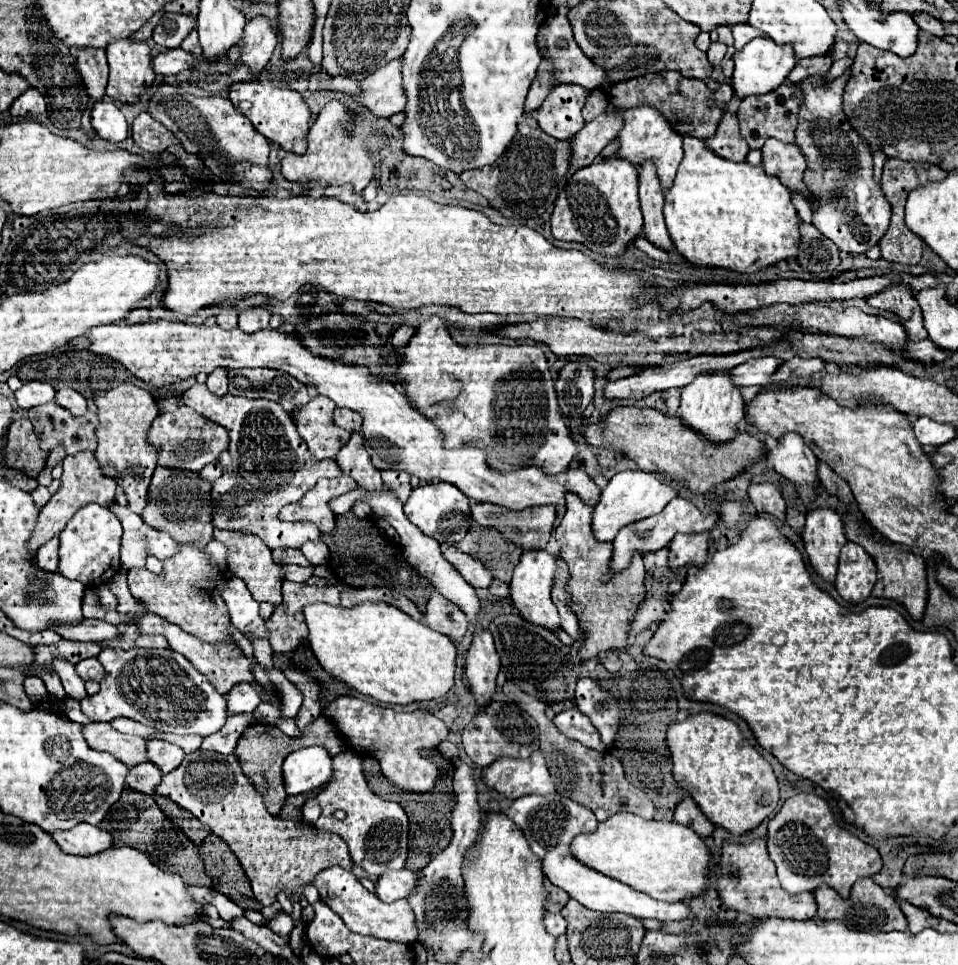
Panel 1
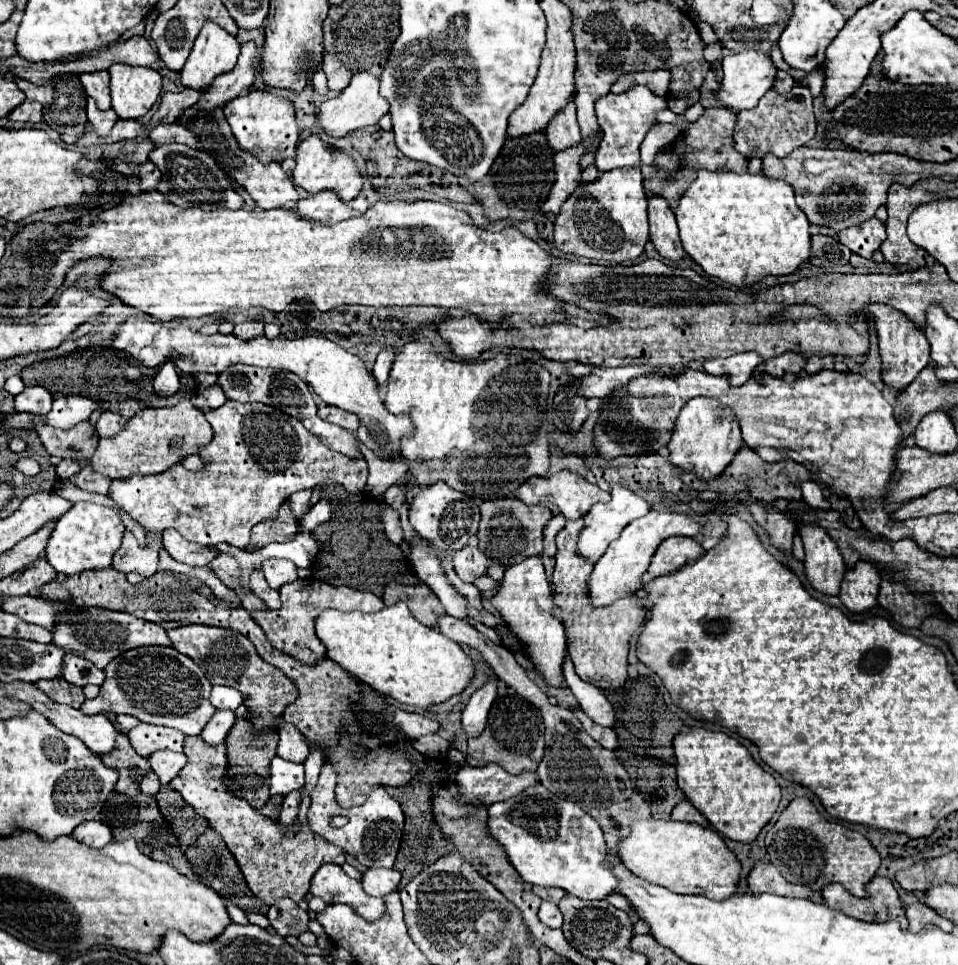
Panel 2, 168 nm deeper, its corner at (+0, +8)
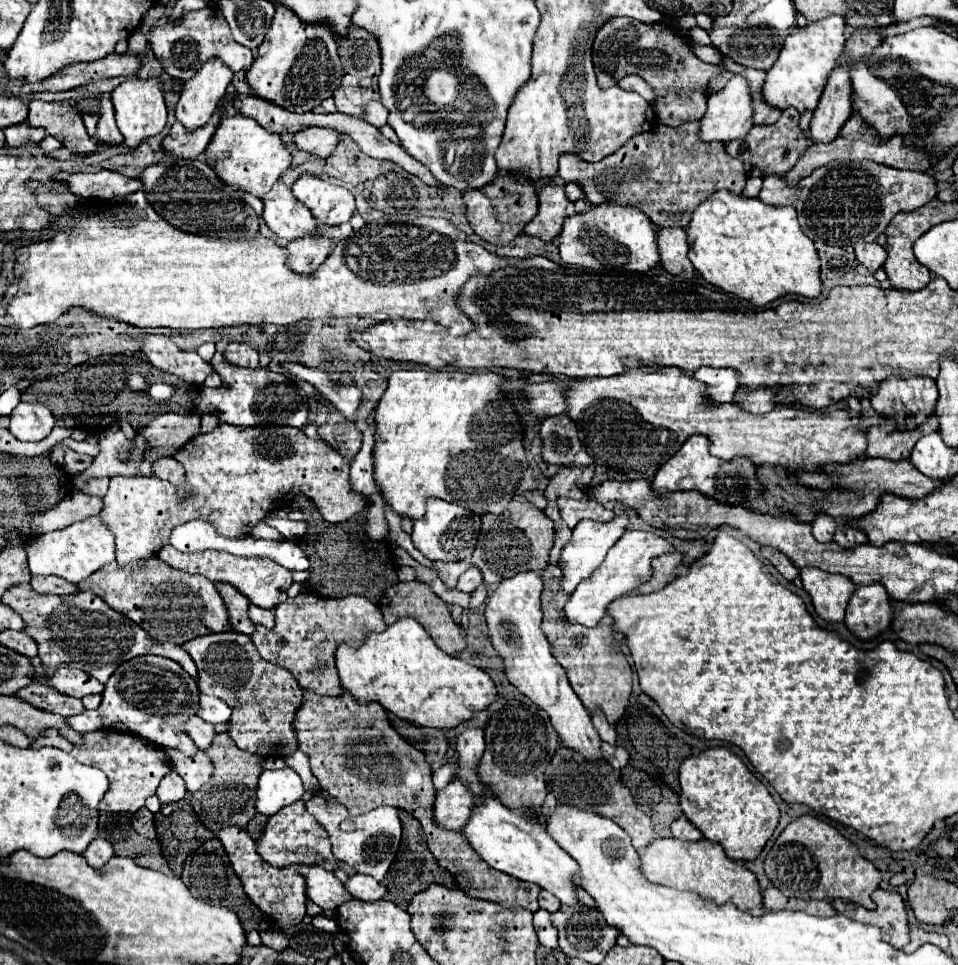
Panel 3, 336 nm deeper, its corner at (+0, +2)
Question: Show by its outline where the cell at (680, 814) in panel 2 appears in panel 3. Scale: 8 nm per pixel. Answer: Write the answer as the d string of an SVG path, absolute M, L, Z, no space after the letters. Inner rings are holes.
M681 816L681 818L677 818L673 824L671 824L671 834L675 836L675 838L681 838L681 840L691 840L691 842L695 842L695 840L701 840L703 838L703 834L701 834L701 830L697 830L685 816Z

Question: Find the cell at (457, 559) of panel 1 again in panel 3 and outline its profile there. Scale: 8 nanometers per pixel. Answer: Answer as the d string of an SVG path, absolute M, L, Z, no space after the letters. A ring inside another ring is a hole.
M471 566L471 568L467 568L467 570L461 574L461 578L459 578L459 582L457 582L457 590L461 590L461 592L473 592L479 584L483 584L481 572L479 572L475 566Z

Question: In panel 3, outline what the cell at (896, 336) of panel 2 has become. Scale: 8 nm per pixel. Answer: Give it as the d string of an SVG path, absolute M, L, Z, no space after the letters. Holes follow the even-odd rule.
M891 376L879 382L877 392L871 394L871 404L881 416L917 418L915 422L897 422L901 430L909 430L919 426L935 410L937 396L937 386L931 378Z

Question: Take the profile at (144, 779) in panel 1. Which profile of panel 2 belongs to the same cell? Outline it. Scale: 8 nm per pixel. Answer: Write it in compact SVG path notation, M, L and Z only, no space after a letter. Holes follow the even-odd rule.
M149 772L147 776L143 776L141 780L139 780L139 788L141 788L141 792L143 794L149 794L149 796L155 796L157 792L159 792L159 780L157 780L157 776L153 774L153 772Z

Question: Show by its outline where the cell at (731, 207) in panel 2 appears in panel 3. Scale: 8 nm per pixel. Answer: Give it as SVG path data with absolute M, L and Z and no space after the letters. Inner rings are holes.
M717 190L707 198L707 202L701 202L693 212L693 218L687 226L687 240L689 260L707 282L725 292L749 300L755 306L765 306L767 302L785 294L801 294L807 298L815 298L821 294L819 256L813 246L813 240L803 234L793 206L769 206L763 204L759 198L747 198L729 190Z

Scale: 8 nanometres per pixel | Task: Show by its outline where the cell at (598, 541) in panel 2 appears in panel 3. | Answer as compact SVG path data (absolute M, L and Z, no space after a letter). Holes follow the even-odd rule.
M623 510L621 514L617 514L611 522L593 522L593 520L581 520L575 528L573 528L573 536L571 540L565 544L561 556L559 556L559 566L563 568L563 580L561 580L561 588L571 594L577 584L585 578L589 578L603 562L603 558L607 556L607 552L611 550L611 546L625 534L629 526L629 514L627 510Z

